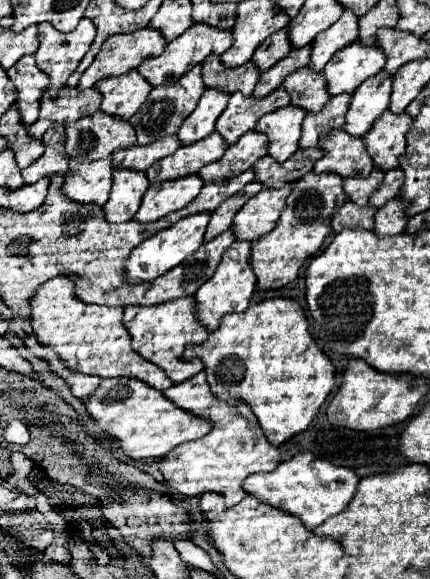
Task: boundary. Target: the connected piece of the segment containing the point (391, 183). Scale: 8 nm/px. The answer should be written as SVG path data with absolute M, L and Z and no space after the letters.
M395 168L395 170L385 172L385 178L383 178L379 190L369 198L369 204L381 208L385 202L389 202L391 198L399 196L401 186L403 186L403 178L405 178L405 174L403 174L401 168Z

